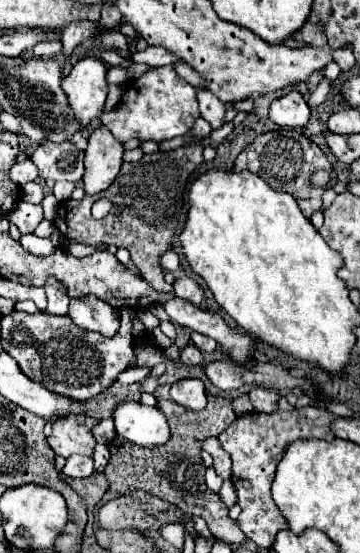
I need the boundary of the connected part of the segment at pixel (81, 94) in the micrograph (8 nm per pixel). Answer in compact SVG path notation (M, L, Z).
M93 57L79 59L71 73L63 77L61 89L65 91L81 129L87 127L103 111L107 99L105 65Z

